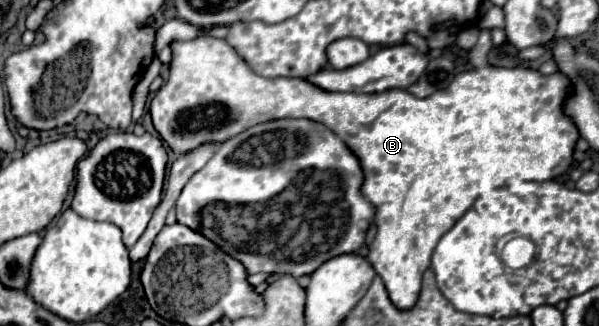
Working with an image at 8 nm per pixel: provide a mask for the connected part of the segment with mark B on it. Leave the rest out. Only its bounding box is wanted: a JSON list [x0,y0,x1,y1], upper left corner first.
[151,37,579,309]

